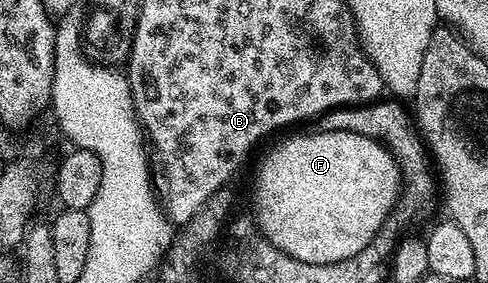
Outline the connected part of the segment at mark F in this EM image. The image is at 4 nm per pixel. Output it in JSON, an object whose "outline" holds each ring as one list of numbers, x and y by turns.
{"outline":[[318,129,317,134,297,134,294,138,285,138,278,146,273,146,265,154,265,159,257,166,257,179,253,182,253,210,255,215,255,221,258,230,260,230,263,237,267,240,271,240,271,244,275,244,275,248,279,248,283,252,287,252,287,256,295,256,295,260,303,260,303,264,335,264,336,262,342,262,347,260,351,256,355,256,355,252,363,252,363,248,367,248,367,244,371,244,371,240,379,232,379,228,387,220,387,216,392,214,398,201,399,195,403,189,403,171,400,166,397,165,396,158,393,157,391,151,383,145,382,142,377,141,376,138,368,138,367,136,359,136,359,132,347,132,346,130,323,130]]}

